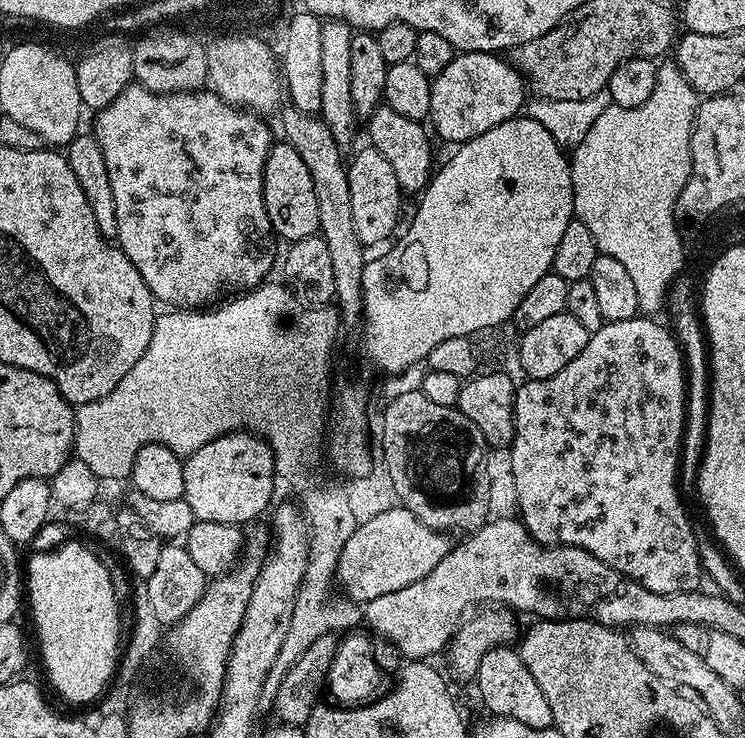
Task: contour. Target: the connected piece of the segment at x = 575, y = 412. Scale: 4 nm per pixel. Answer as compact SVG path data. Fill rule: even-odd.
M637 318L631 322L605 322L597 332L589 335L586 346L574 362L548 380L525 379L516 390L516 439L514 453L520 460L512 464L512 484L516 487L518 513L529 534L540 544L569 544L590 550L594 558L602 558L606 566L614 566L622 574L634 578L654 594L695 592L701 587L702 569L692 520L684 513L680 492L676 489L676 472L682 468L682 441L686 427L686 365L675 336L663 323L655 324L652 318Z

